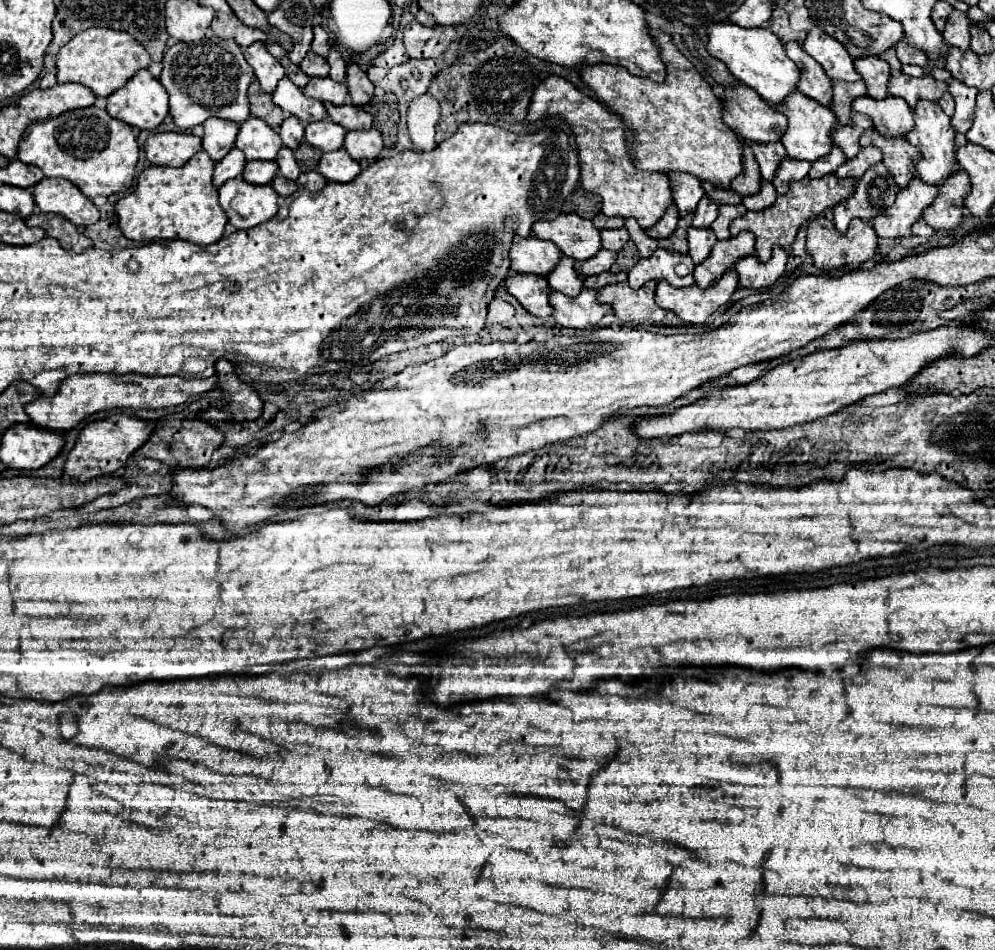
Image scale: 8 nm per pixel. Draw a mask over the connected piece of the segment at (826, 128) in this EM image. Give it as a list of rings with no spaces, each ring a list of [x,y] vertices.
[[[793,90],[791,94],[787,94],[787,98],[785,98],[781,104],[775,106],[775,110],[779,110],[781,114],[787,116],[787,132],[783,134],[781,142],[783,142],[787,154],[789,154],[791,158],[815,162],[817,158],[825,156],[825,154],[833,148],[831,130],[833,130],[833,124],[835,124],[837,120],[833,118],[835,114],[833,114],[827,106],[823,106],[823,104],[807,98],[807,96],[801,94],[799,90]]]

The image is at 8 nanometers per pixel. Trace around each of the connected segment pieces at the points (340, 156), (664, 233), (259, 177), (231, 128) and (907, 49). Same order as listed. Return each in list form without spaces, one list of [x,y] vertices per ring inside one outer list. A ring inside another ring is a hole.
[[[347,150],[327,152],[319,160],[319,172],[331,182],[351,182],[359,172],[359,162],[353,160]]]
[[[671,204],[669,208],[667,208],[667,212],[663,214],[663,218],[655,224],[655,226],[651,226],[651,228],[647,228],[645,232],[649,234],[649,236],[653,236],[653,238],[667,238],[667,236],[671,236],[673,234],[673,230],[675,230],[675,226],[677,226],[677,220],[679,220],[679,214],[677,214],[677,206],[675,204]]]
[[[251,160],[247,162],[245,170],[243,170],[243,178],[251,184],[269,184],[279,172],[279,166],[275,162],[267,162],[267,160]]]
[[[207,118],[203,126],[205,126],[203,150],[215,162],[219,162],[233,148],[237,132],[239,132],[239,124],[231,120],[223,120],[223,118]]]
[[[905,40],[897,42],[897,46],[895,46],[895,54],[897,54],[897,58],[899,58],[903,64],[917,64],[917,66],[927,66],[927,56],[925,56],[925,52],[923,52],[923,50],[919,52],[917,48],[909,46]]]

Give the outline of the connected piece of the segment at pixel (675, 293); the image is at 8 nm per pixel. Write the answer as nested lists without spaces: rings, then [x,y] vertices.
[[[727,270],[719,282],[711,288],[703,290],[699,286],[689,288],[673,288],[669,282],[661,280],[657,284],[655,302],[663,310],[675,312],[681,320],[689,324],[705,324],[707,318],[723,304],[729,302],[731,294],[737,290],[737,274],[735,270]]]

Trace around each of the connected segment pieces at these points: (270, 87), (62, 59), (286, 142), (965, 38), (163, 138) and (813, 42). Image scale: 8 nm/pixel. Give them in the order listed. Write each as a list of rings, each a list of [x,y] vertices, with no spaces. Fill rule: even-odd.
[[[263,42],[251,44],[251,46],[245,50],[245,60],[253,66],[255,76],[257,76],[257,80],[259,80],[261,88],[263,88],[267,94],[275,92],[275,86],[277,86],[277,82],[285,76],[285,70],[283,70],[283,66],[279,64],[279,60],[273,58],[273,56],[267,52],[265,44],[263,44]]]
[[[89,28],[71,38],[57,56],[57,82],[77,82],[93,90],[95,96],[107,98],[123,86],[137,70],[149,68],[151,56],[139,42],[127,34],[111,28]]]
[[[289,116],[281,128],[279,128],[279,134],[281,134],[281,140],[283,140],[283,146],[291,148],[291,150],[297,150],[299,142],[303,140],[303,134],[305,134],[305,128],[301,124],[299,118],[295,116]]]
[[[953,10],[947,16],[947,22],[945,22],[945,30],[943,30],[945,42],[949,46],[955,46],[955,48],[963,48],[963,50],[969,48],[969,40],[971,40],[969,28],[971,28],[971,24],[979,24],[979,22],[973,22],[967,12]]]
[[[161,132],[161,134],[151,134],[145,142],[147,160],[157,166],[179,168],[187,164],[199,150],[201,150],[201,138],[193,134]]]
[[[813,26],[807,32],[803,50],[823,66],[825,74],[831,80],[845,80],[845,82],[859,80],[859,74],[855,72],[853,60],[847,54],[847,50],[833,36],[823,34],[819,26]]]

